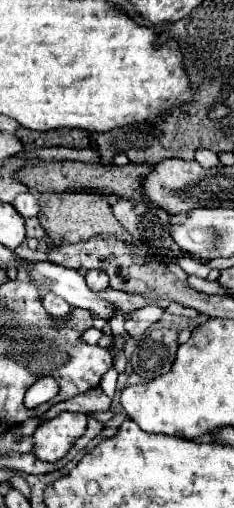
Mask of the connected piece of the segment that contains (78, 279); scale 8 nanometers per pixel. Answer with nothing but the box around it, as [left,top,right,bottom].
[28,261,120,321]

